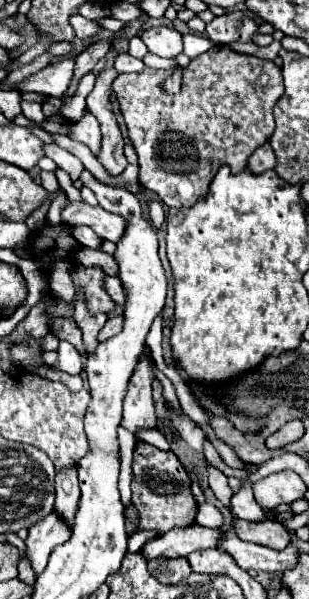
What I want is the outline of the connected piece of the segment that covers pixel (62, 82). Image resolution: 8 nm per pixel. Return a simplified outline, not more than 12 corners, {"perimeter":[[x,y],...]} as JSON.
{"perimeter":[[63,57],[17,85],[21,93],[63,97],[75,57]]}

